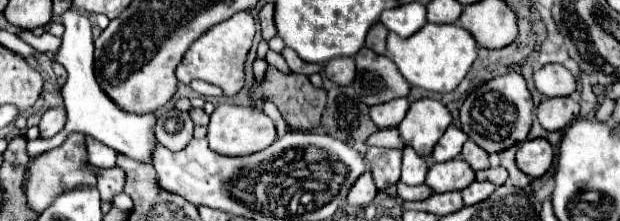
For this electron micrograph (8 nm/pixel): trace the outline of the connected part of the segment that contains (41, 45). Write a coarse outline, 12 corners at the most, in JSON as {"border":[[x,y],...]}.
{"border":[[18,30],[18,38],[36,50],[52,54],[58,50],[60,38],[52,34],[34,36]]}

